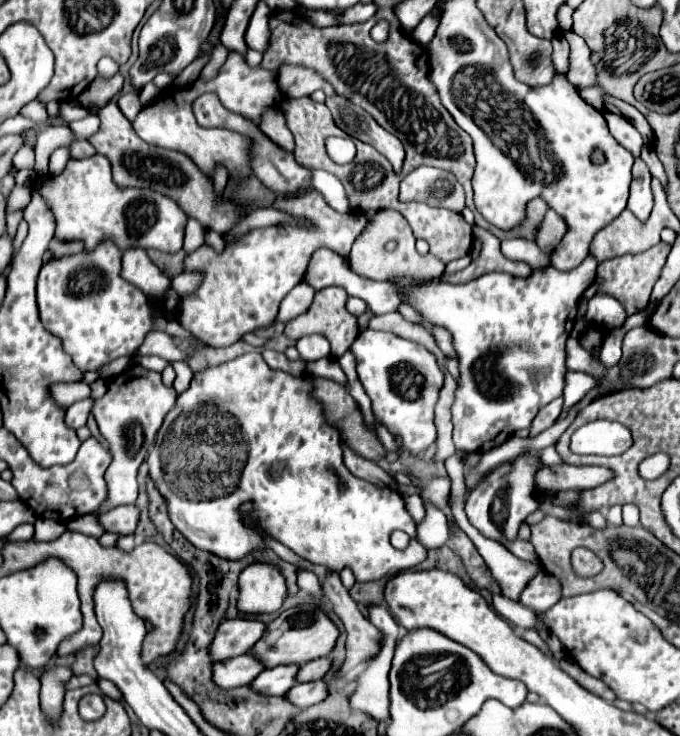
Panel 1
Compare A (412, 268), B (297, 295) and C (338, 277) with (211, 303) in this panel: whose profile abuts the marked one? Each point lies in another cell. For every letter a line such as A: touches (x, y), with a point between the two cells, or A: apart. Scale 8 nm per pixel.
A: touches (357, 235)
B: touches (282, 300)
C: touches (314, 251)

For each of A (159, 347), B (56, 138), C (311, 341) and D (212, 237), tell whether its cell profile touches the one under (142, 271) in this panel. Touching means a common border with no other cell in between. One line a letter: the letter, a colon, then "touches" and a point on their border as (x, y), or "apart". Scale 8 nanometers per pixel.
A: apart
B: apart
C: apart
D: apart

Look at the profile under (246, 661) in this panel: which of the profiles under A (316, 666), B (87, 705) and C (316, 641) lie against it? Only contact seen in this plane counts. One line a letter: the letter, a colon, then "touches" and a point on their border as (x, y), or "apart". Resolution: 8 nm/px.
A: apart
B: apart
C: touches (257, 659)

